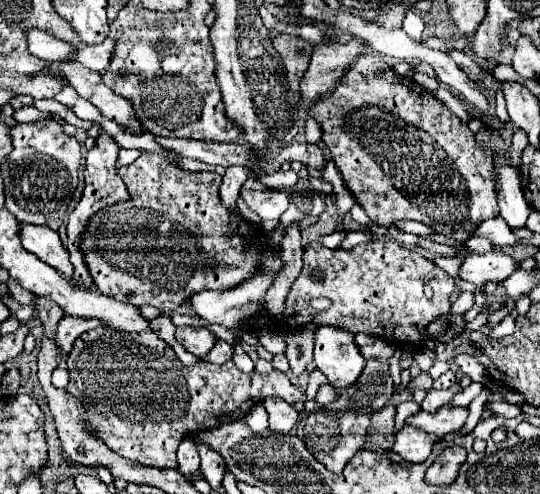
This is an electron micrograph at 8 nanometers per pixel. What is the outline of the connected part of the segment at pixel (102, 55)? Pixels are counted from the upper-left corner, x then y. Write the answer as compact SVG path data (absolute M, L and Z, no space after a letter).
M106 38L102 44L96 46L84 46L78 54L78 60L82 60L82 64L88 64L90 70L104 74L110 66L112 54L114 54L114 40Z

